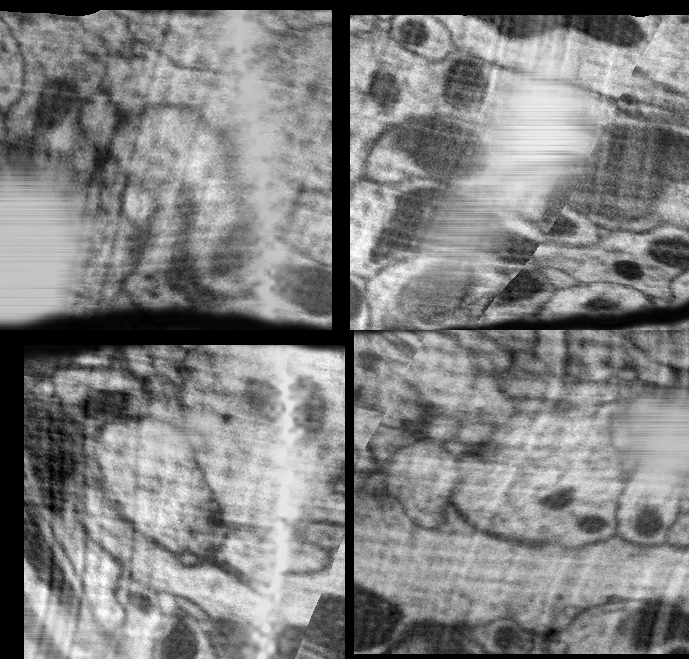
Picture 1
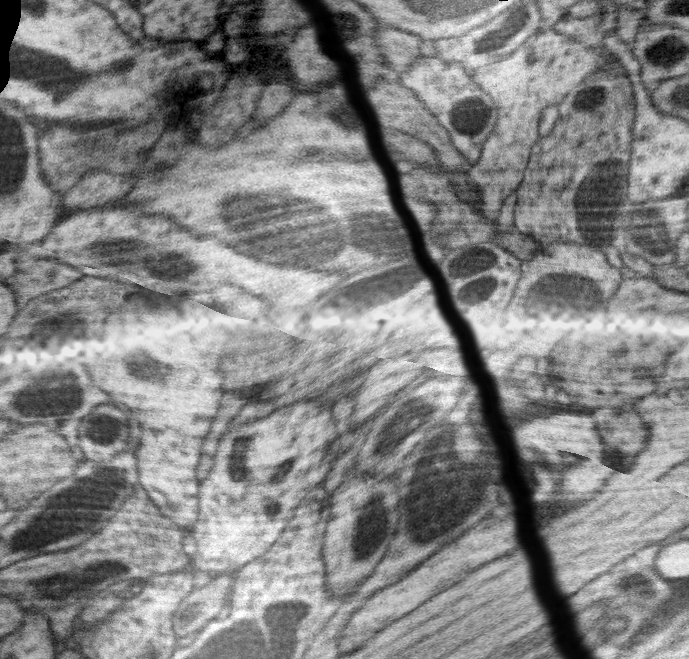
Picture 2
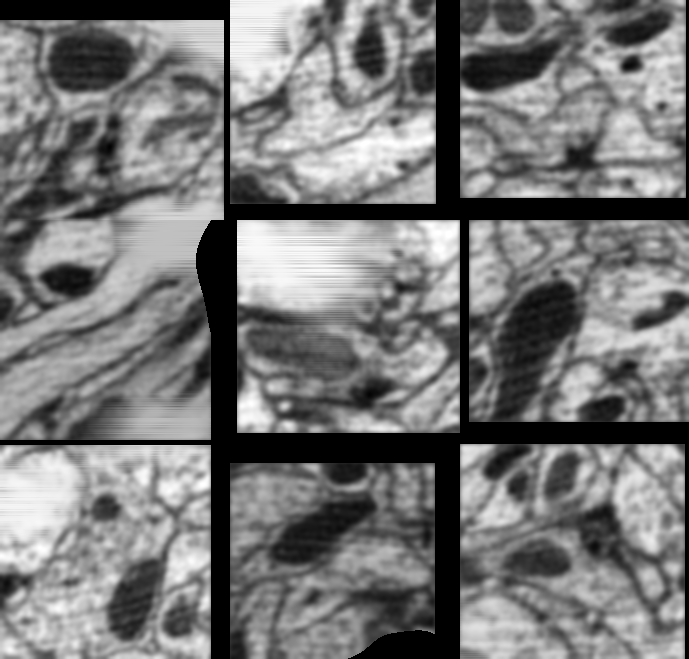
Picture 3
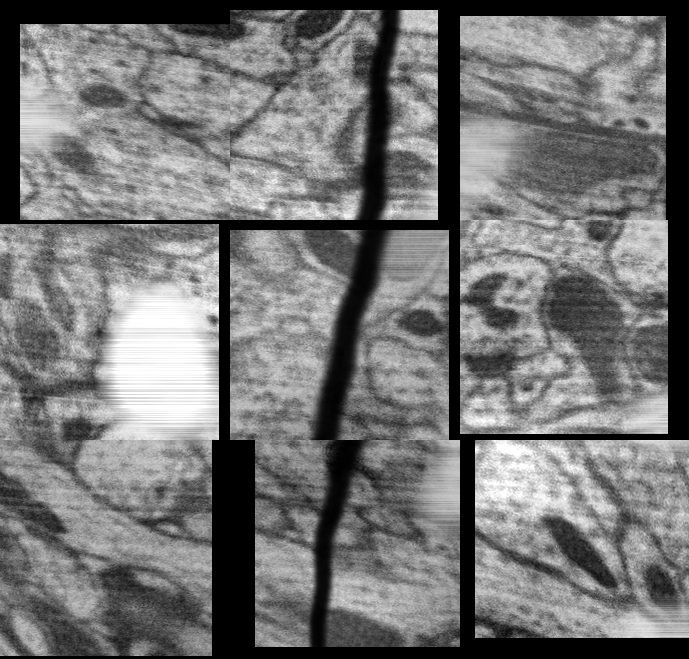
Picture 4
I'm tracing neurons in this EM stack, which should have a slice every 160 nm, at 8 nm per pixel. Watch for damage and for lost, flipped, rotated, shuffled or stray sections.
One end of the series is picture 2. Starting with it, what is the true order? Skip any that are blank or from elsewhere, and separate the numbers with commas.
2, 3, 4, 1

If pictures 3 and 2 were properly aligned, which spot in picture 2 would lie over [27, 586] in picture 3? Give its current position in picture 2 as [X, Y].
[518, 167]

